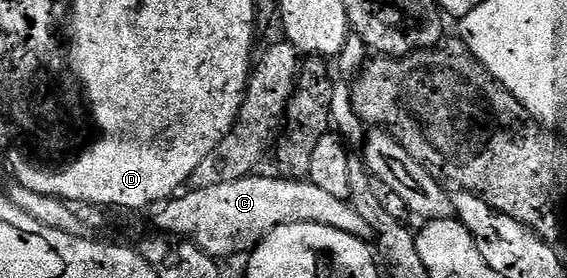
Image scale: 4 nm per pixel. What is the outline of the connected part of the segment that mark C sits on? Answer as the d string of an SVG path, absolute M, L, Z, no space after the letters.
M255 172L249 178L232 180L228 184L212 184L212 188L187 189L179 193L157 207L158 215L154 218L157 229L175 239L186 239L217 260L253 251L269 230L289 222L324 224L363 240L371 237L364 216L360 216L347 199L331 196L308 180L269 178L262 173Z

